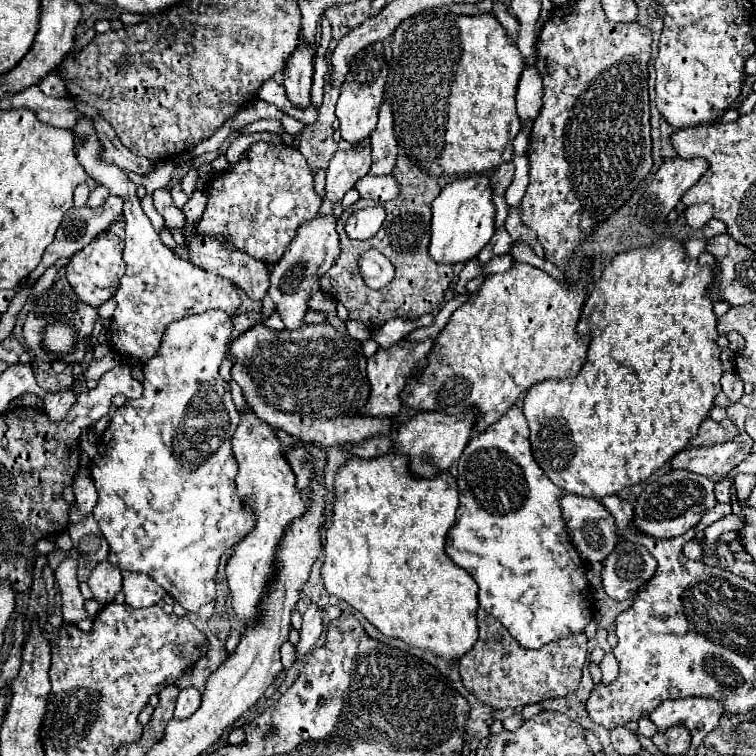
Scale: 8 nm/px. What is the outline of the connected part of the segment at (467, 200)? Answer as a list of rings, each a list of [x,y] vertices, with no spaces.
[[[481,175],[455,179],[433,201],[433,223],[429,243],[431,259],[445,265],[457,265],[475,259],[495,233],[493,219],[495,219],[495,207],[491,203],[489,179]]]

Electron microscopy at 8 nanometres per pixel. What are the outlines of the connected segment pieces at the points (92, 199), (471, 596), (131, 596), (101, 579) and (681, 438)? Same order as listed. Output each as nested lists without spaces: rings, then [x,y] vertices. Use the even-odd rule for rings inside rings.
[[[97,185],[93,191],[91,191],[91,195],[89,195],[89,207],[99,207],[99,205],[103,205],[103,201],[107,201],[107,197],[109,197],[109,191],[103,187],[103,185]]]
[[[387,453],[383,457],[373,457],[373,459],[361,459],[361,457],[353,457],[349,459],[337,473],[335,479],[335,501],[333,501],[333,515],[331,515],[331,523],[329,523],[329,531],[327,531],[327,539],[323,545],[323,553],[325,553],[325,561],[321,567],[321,577],[323,577],[323,585],[325,589],[335,595],[337,599],[349,603],[351,607],[355,607],[359,613],[365,615],[365,619],[375,625],[383,635],[387,637],[397,637],[401,641],[405,641],[407,645],[413,645],[417,649],[423,651],[433,651],[437,657],[445,659],[445,661],[455,661],[459,657],[463,657],[463,653],[467,653],[467,649],[473,649],[475,641],[479,639],[479,629],[477,629],[477,609],[479,603],[475,601],[475,593],[477,593],[477,585],[475,581],[471,581],[471,575],[465,569],[459,569],[445,553],[445,541],[447,541],[447,533],[449,529],[455,525],[455,511],[459,505],[459,493],[457,493],[457,483],[449,473],[441,473],[435,479],[415,479],[411,477],[407,471],[407,463],[409,459],[403,455],[395,455],[395,453]]]
[[[123,571],[123,593],[127,605],[135,609],[151,607],[163,601],[163,597],[167,595],[167,591],[161,585],[157,585],[151,577],[133,571]]]
[[[103,561],[91,571],[87,583],[93,597],[101,605],[109,605],[111,601],[115,601],[115,595],[121,591],[121,569],[109,565],[109,561]]]
[[[663,237],[651,247],[619,253],[611,261],[611,265],[605,269],[599,283],[595,283],[593,291],[589,293],[589,297],[583,305],[581,319],[577,325],[579,335],[591,337],[591,343],[587,349],[587,363],[585,363],[583,373],[573,381],[543,381],[539,385],[533,385],[523,401],[523,415],[525,415],[529,429],[531,429],[533,457],[537,461],[537,465],[545,471],[545,475],[557,487],[561,487],[565,493],[573,493],[573,495],[581,495],[581,497],[595,497],[595,499],[601,499],[607,495],[617,495],[621,489],[633,487],[633,485],[649,479],[653,475],[653,471],[663,467],[675,453],[683,451],[687,447],[689,439],[697,435],[701,421],[709,415],[713,401],[715,401],[717,393],[721,391],[719,381],[723,375],[721,361],[719,361],[719,347],[715,345],[715,339],[719,337],[717,317],[713,313],[713,303],[707,301],[707,297],[705,297],[705,289],[711,283],[711,279],[713,279],[711,267],[699,267],[695,259],[685,255],[685,249],[679,241],[675,241],[671,237]],[[587,373],[593,375],[591,381],[587,379]]]

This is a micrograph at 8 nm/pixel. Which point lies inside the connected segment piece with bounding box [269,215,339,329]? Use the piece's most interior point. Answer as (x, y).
(295, 278)

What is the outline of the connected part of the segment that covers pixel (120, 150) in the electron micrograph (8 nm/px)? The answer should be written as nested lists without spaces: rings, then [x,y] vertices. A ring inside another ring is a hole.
[[[93,119],[95,121],[95,131],[97,137],[103,145],[103,159],[109,163],[119,165],[121,169],[127,169],[131,173],[137,175],[147,175],[153,171],[153,163],[145,157],[139,157],[135,153],[131,153],[115,135],[115,131],[111,129],[111,125],[105,119]]]

